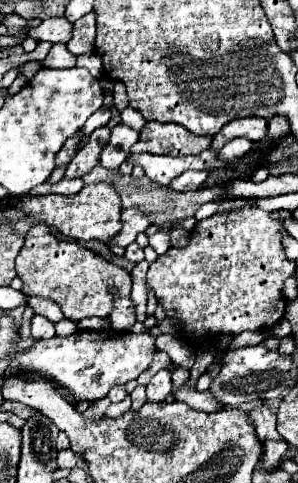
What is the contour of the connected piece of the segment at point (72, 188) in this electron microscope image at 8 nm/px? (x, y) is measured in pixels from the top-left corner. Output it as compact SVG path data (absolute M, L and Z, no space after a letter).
M62 179L54 185L42 183L40 187L34 187L28 195L32 197L42 197L42 195L76 195L84 187L82 179Z

